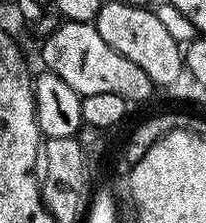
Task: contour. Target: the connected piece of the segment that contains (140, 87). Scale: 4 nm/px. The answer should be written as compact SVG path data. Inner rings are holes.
M60 22L53 34L42 40L43 67L51 71L69 89L73 89L80 97L93 93L117 93L117 97L125 97L132 104L147 99L153 92L151 79L129 57L121 57L113 45L105 45L105 37L97 33L94 23Z

